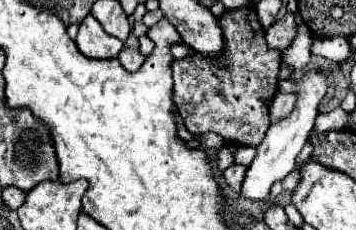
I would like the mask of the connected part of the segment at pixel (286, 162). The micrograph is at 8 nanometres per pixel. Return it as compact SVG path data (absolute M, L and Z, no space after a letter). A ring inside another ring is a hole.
M308 72L298 82L281 81L282 93L294 93L294 90L300 92L298 100L296 100L296 108L286 120L280 120L278 124L270 124L270 128L266 132L266 138L262 140L262 144L256 146L256 156L254 156L252 164L248 166L246 178L242 182L242 196L250 198L250 200L268 198L272 184L282 180L286 174L290 174L296 168L296 156L304 148L304 144L308 140L308 134L314 128L314 120L316 120L316 114L318 114L318 104L324 98L326 88L328 88L326 78L322 74L316 74L316 72Z

